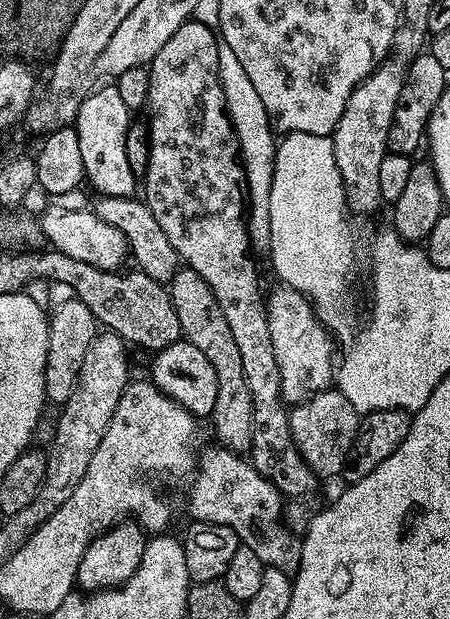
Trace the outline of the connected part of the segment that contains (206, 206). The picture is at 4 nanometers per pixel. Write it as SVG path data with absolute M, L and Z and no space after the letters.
M189 18L182 24L178 30L171 35L170 40L166 42L162 50L159 50L157 56L151 60L150 71L150 90L148 91L148 103L146 112L152 115L152 145L148 148L148 169L142 172L142 200L148 205L148 208L154 218L158 220L159 226L166 238L169 239L170 246L176 251L177 257L187 267L193 268L197 274L210 286L214 298L218 298L218 306L222 306L222 314L226 314L226 322L230 322L230 334L234 334L234 342L238 345L238 351L242 357L242 370L246 374L246 386L250 386L252 395L252 405L254 406L254 422L252 423L252 444L248 447L247 455L250 462L256 468L258 474L262 474L268 481L280 491L281 497L288 496L308 496L316 488L318 477L315 472L310 470L310 466L300 457L298 446L294 442L291 430L288 429L289 409L284 403L284 398L280 394L280 371L278 370L278 358L274 358L274 342L270 342L270 326L266 315L266 304L260 300L260 284L256 281L256 264L252 261L252 256L248 253L248 236L250 237L250 224L244 220L244 208L246 212L246 189L244 182L244 170L240 162L240 154L236 143L236 131L232 128L232 123L226 110L224 101L224 87L220 81L220 67L218 66L218 46L221 41L217 33L206 27L202 21Z

